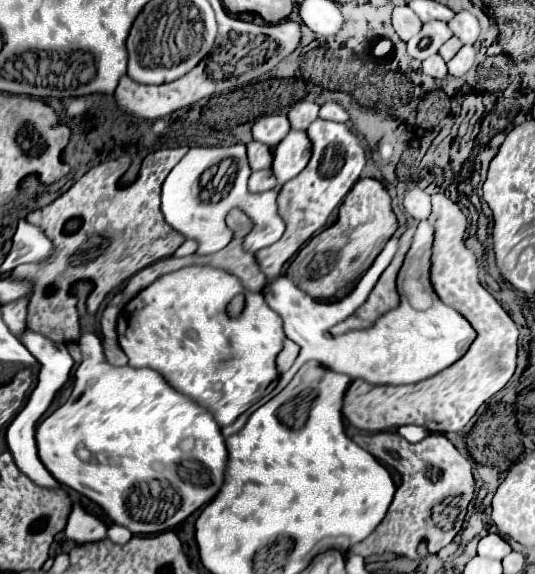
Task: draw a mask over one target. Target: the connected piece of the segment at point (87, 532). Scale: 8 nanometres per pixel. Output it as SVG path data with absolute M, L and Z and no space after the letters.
M73 503L71 515L67 519L65 535L71 541L75 541L77 545L93 543L99 539L103 541L107 537L107 525L103 521L99 521L97 517L93 517L91 513L87 513L79 503Z

